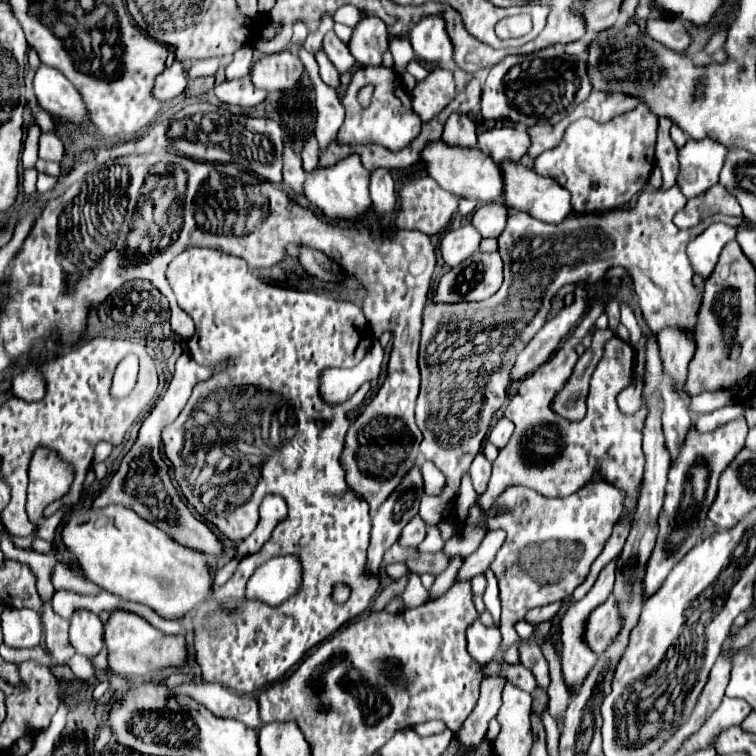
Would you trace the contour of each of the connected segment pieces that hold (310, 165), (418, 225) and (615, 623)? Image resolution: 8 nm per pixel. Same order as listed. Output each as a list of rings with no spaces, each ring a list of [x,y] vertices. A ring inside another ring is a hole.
[[[311,132],[305,137],[301,157],[303,169],[307,173],[319,167],[319,146],[314,132]]]
[[[429,177],[405,181],[399,187],[397,195],[399,195],[399,209],[397,209],[397,217],[395,217],[395,227],[397,229],[419,229],[425,235],[437,235],[437,233],[441,233],[449,225],[451,217],[457,213],[459,197],[449,193],[449,191],[443,191]]]
[[[611,595],[603,605],[599,605],[593,611],[593,617],[589,617],[589,629],[585,629],[585,641],[589,641],[589,647],[597,655],[601,655],[609,647],[609,641],[613,641],[613,637],[617,635],[617,629],[619,629],[619,617]]]

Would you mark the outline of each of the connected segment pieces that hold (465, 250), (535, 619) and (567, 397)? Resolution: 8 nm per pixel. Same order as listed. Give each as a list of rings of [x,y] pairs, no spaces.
[[[465,223],[459,229],[449,229],[439,247],[441,257],[449,267],[455,267],[479,249],[479,241],[481,235],[471,223]]]
[[[557,601],[557,603],[551,603],[547,607],[539,607],[539,609],[531,609],[527,615],[525,615],[525,621],[537,625],[537,623],[545,623],[545,621],[555,621],[555,617],[559,615],[561,607],[565,603],[563,601]]]
[[[601,333],[593,335],[593,343],[579,357],[575,371],[573,371],[573,377],[567,381],[565,389],[553,399],[553,409],[569,421],[579,421],[586,415],[586,397],[589,391],[591,373],[595,371],[597,363],[603,357],[603,345],[599,345],[599,347],[595,345],[595,339],[599,335]]]

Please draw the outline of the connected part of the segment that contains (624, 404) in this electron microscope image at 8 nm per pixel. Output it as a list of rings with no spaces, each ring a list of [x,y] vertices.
[[[637,379],[632,384],[617,397],[619,408],[625,413],[635,413],[639,409],[639,403],[641,403],[643,382]]]

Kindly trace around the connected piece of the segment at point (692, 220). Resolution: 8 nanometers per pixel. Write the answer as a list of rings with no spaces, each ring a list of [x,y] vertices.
[[[717,183],[713,189],[709,189],[709,193],[705,193],[705,197],[689,199],[685,209],[681,209],[681,213],[675,215],[673,223],[679,229],[691,229],[697,223],[701,223],[703,219],[713,217],[717,213],[735,215],[735,217],[743,215],[737,197],[733,193],[729,193],[721,183]]]

